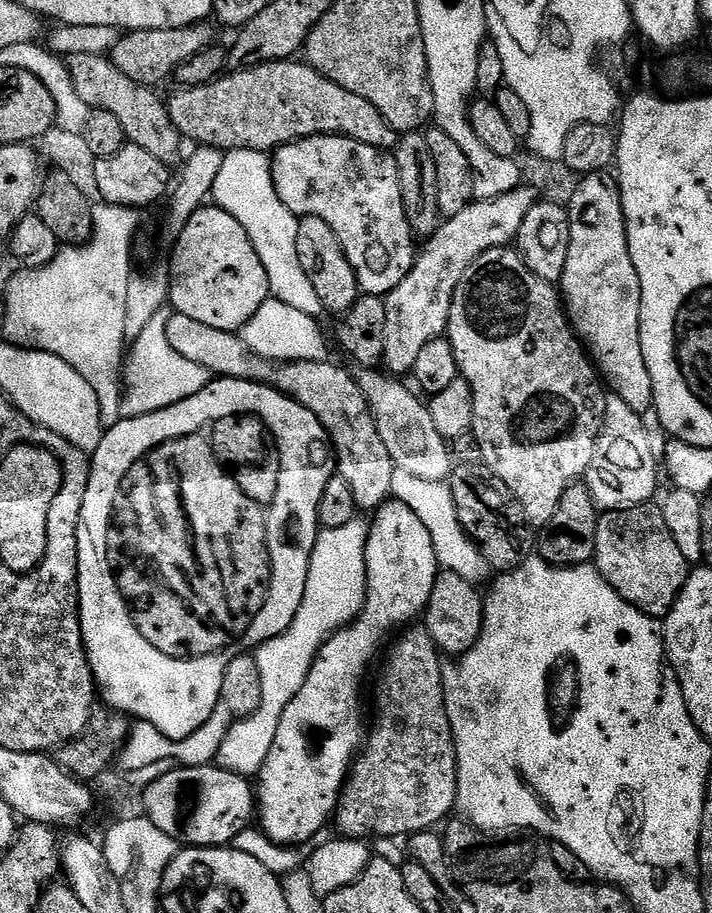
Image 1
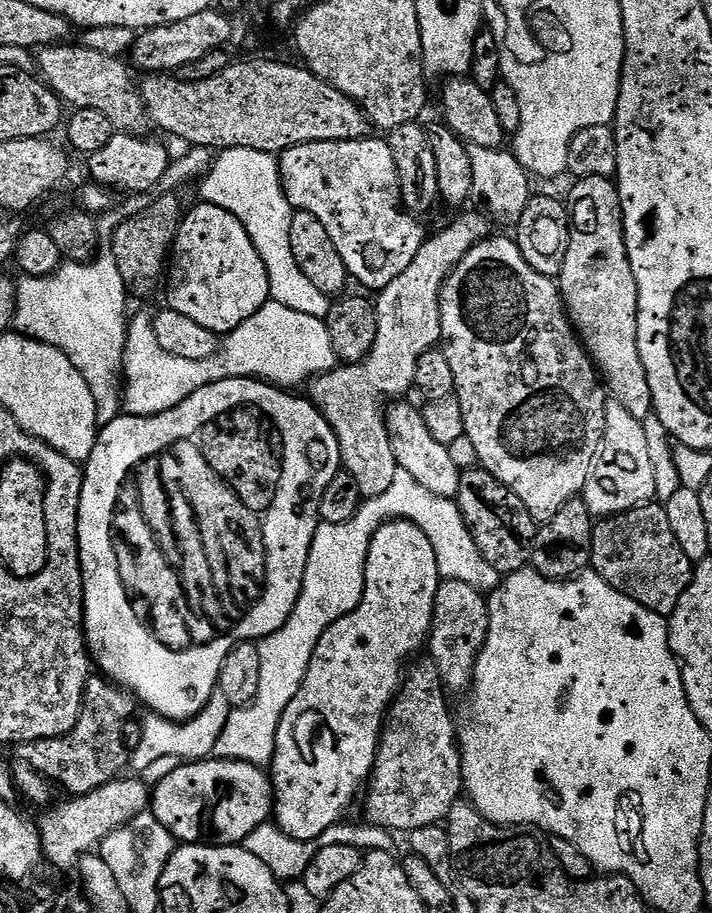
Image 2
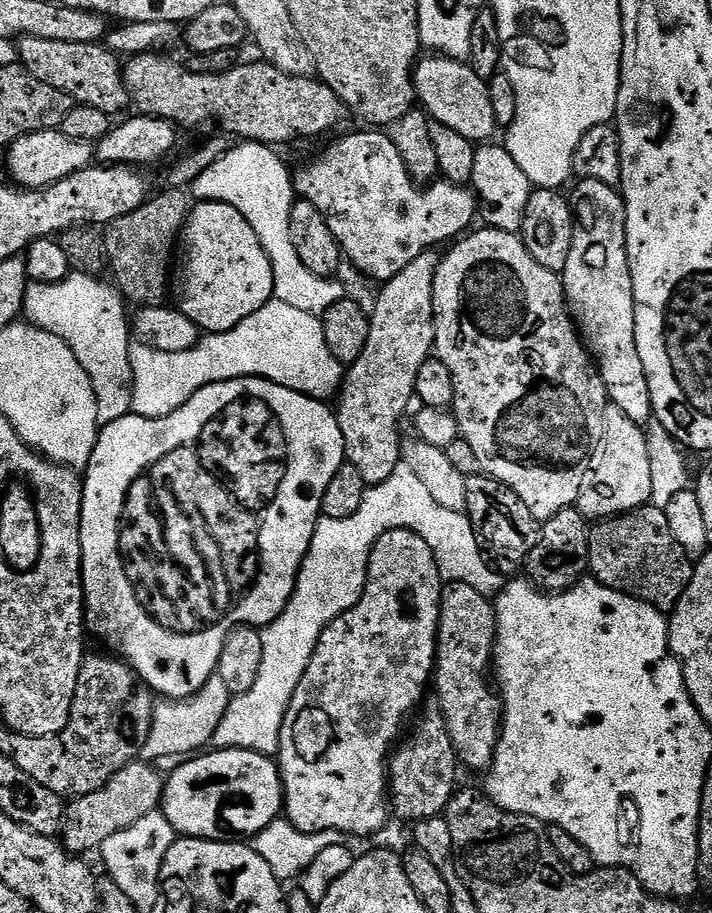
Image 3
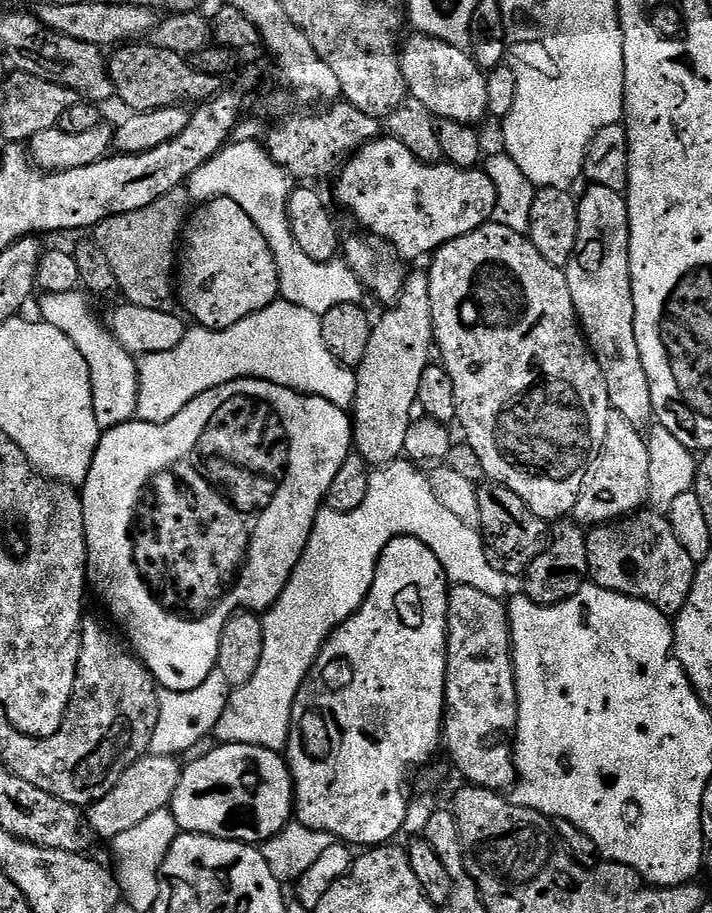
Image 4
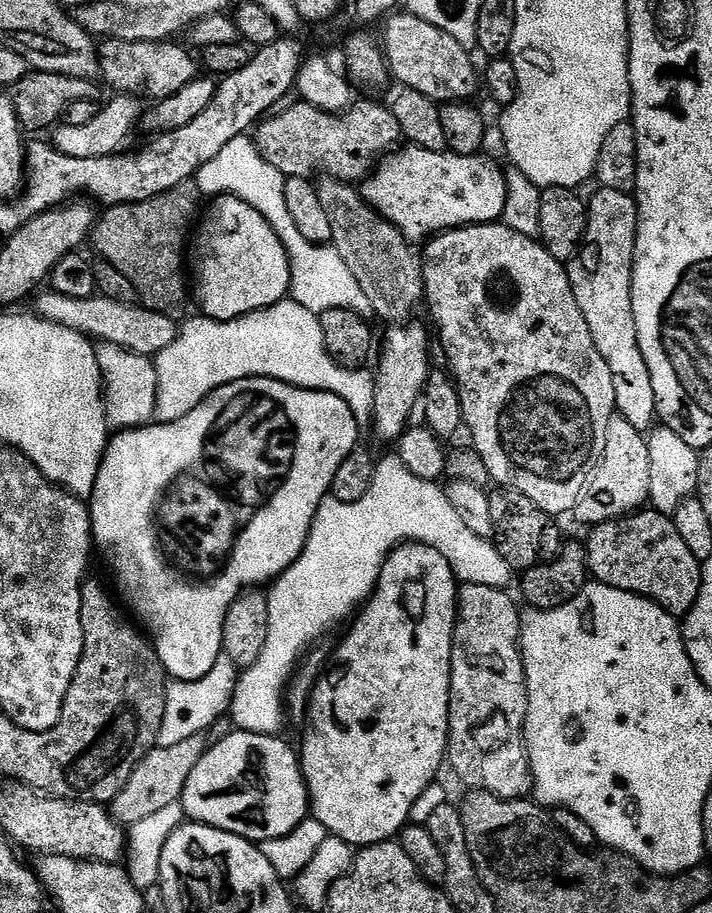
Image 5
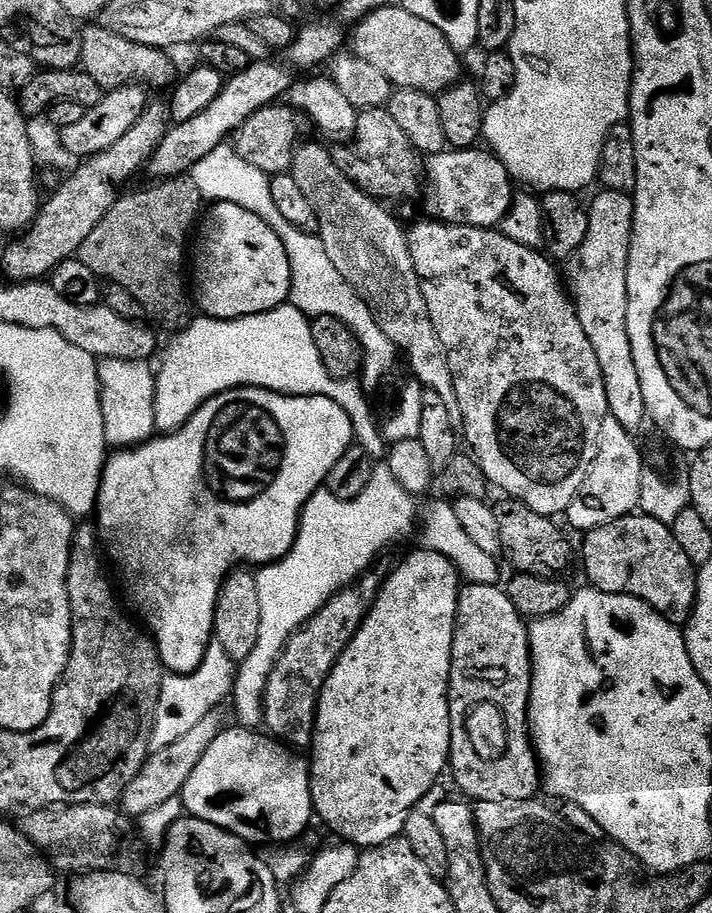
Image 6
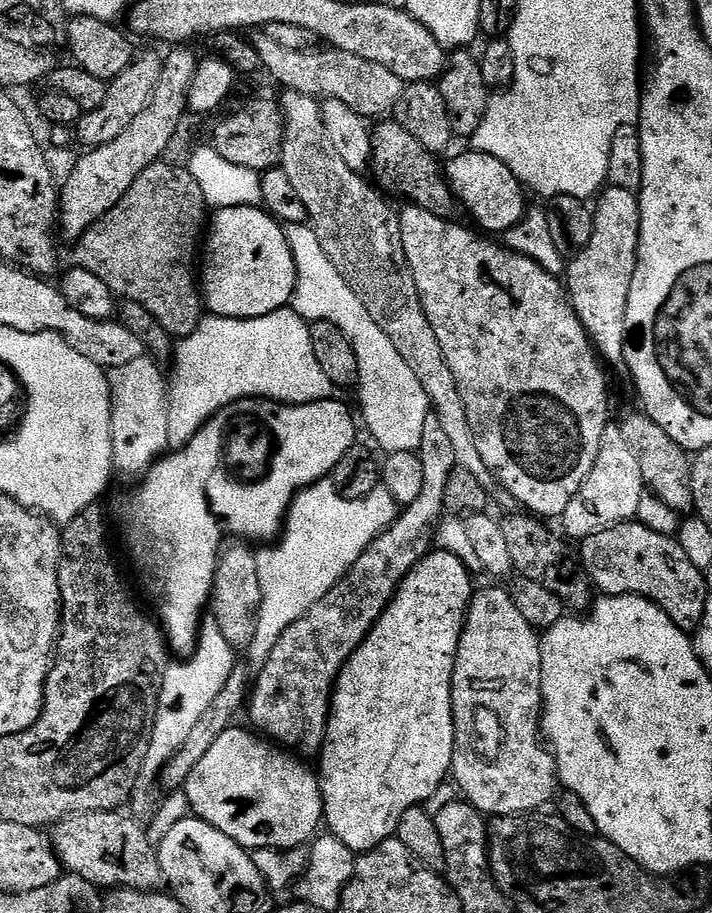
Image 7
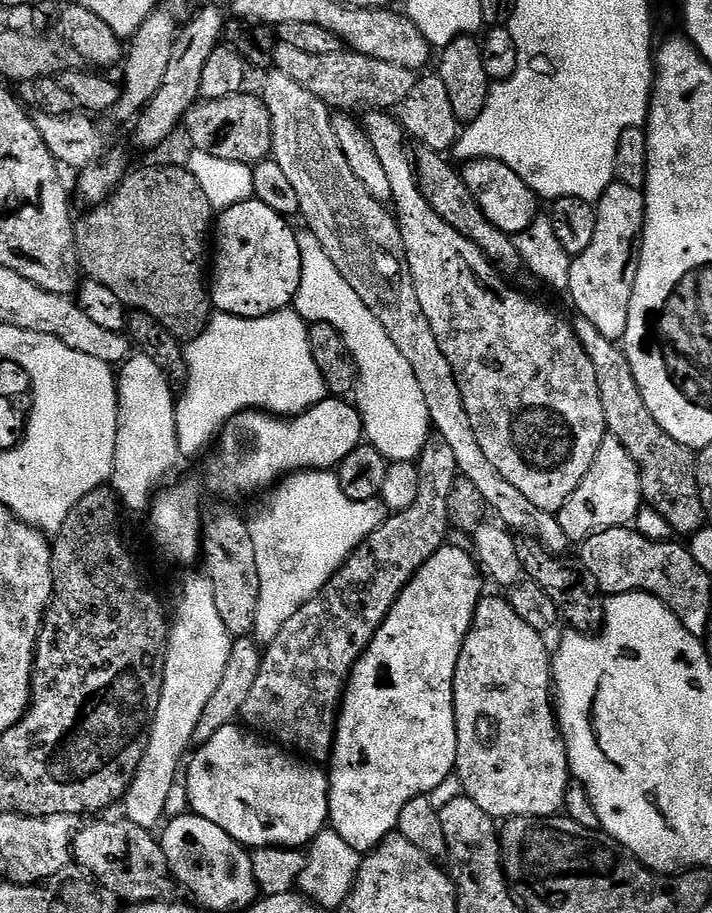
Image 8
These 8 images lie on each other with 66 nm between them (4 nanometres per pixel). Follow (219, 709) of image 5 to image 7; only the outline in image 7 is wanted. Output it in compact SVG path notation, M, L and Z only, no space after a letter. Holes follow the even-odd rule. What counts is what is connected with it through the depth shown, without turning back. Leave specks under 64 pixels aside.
M210 618L201 623L199 636L194 649L187 658L181 659L181 664L169 663L166 674L162 678L162 690L158 710L154 718L154 734L150 738L150 750L146 750L146 762L143 775L159 777L164 767L186 746L186 738L194 731L194 726L210 710L210 702L222 694L222 686L226 686L226 678L237 668L237 653L226 642L222 630Z

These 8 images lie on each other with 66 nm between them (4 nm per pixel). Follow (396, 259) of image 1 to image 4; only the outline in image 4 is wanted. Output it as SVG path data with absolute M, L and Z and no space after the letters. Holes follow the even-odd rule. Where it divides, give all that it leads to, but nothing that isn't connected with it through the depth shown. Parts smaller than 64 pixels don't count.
M390 134L352 153L334 183L337 202L364 227L361 229L365 233L384 240L404 262L431 257L443 244L478 230L492 220L496 205L494 184L479 167L426 164Z

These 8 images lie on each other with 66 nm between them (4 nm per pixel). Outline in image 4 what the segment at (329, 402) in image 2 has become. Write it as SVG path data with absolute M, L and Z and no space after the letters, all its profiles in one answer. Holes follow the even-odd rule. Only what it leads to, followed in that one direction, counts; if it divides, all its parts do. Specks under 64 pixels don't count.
M409 271L404 277L404 285L396 303L391 305L372 326L370 346L366 346L366 358L355 369L356 397L350 409L352 417L352 442L355 455L361 456L369 466L395 465L404 456L406 430L410 430L414 419L414 409L418 404L418 386L422 383L422 370L434 356L432 315L430 314L430 286L427 271Z

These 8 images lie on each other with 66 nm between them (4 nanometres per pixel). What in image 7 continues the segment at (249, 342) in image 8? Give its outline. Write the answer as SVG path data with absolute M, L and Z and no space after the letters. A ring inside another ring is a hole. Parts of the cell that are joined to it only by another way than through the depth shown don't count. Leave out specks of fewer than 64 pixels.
M289 224L284 228L284 233L296 267L296 294L292 298L291 307L296 308L297 313L292 312L293 310L281 310L253 320L231 320L209 315L201 319L199 326L190 335L183 337L175 345L172 376L170 372L168 384L169 449L183 448L211 416L235 404L237 400L259 398L282 404L313 404L315 400L329 399L333 395L334 385L330 378L326 378L326 374L322 374L318 358L314 358L309 324L313 320L325 320L334 322L334 326L338 326L338 330L342 330L342 334L346 334L346 338L354 346L360 371L360 412L364 415L364 424L368 427L369 434L384 447L385 453L416 452L422 442L422 426L426 426L426 418L430 414L430 405L426 390L422 390L422 382L418 382L414 370L406 366L406 358L398 354L394 342L386 338L382 326L378 326L378 322L370 318L358 294L354 294L342 274L338 274L334 262L326 258L326 250L322 250L322 242L318 242L318 234L314 234L312 227L308 224Z

